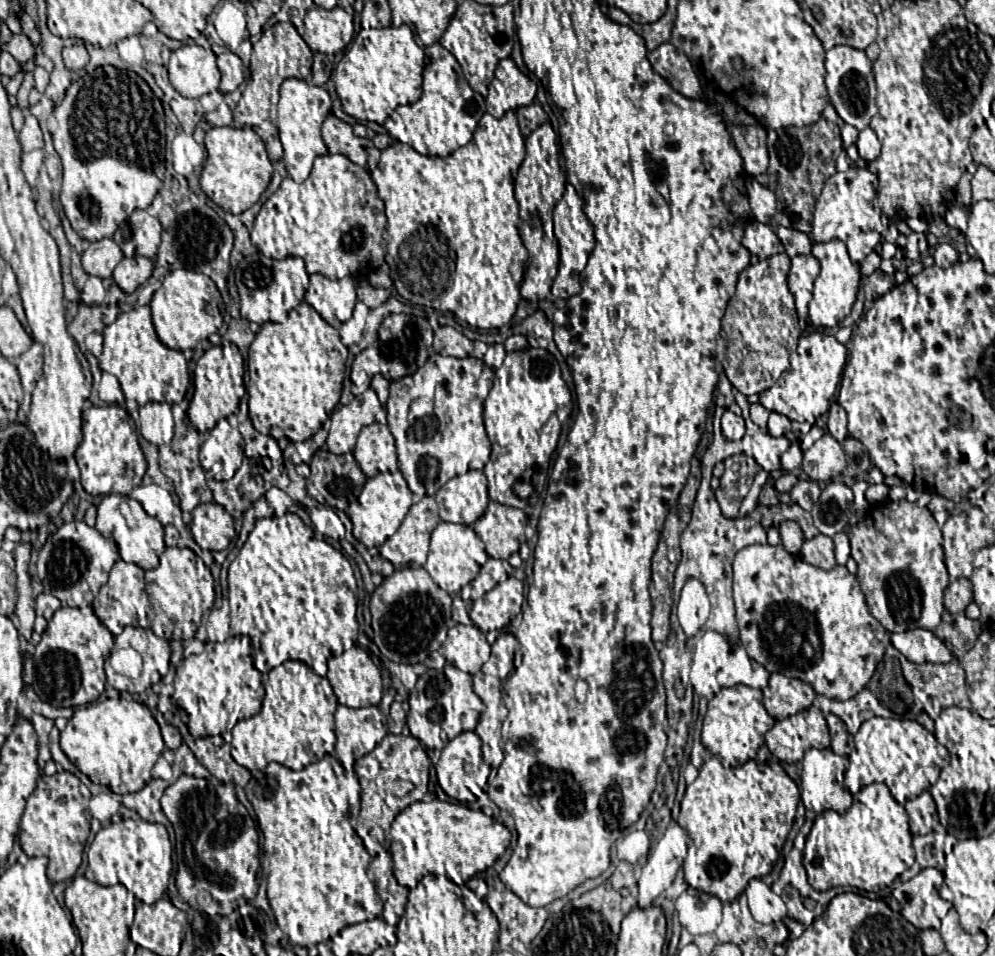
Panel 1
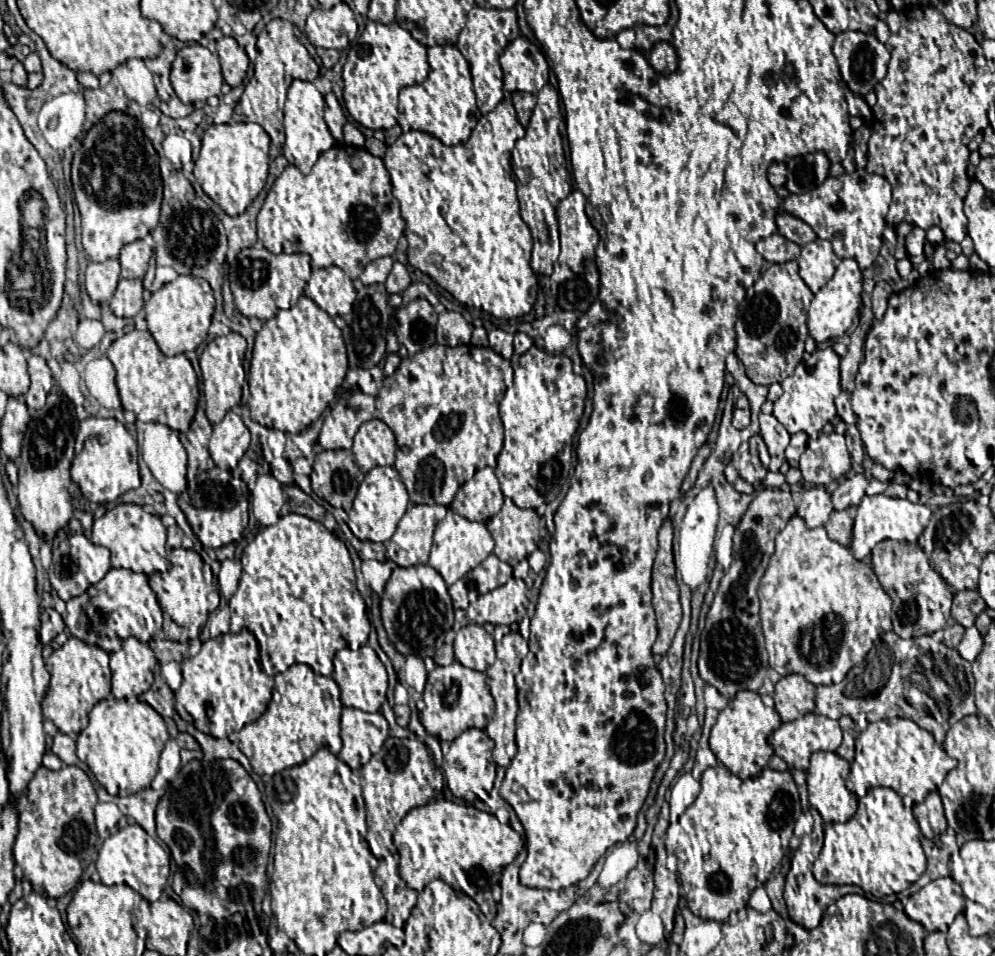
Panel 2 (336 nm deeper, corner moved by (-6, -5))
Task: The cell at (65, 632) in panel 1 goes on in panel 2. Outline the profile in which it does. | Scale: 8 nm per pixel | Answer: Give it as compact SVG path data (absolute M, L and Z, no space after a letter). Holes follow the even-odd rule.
M70 637L60 649L56 649L46 661L50 683L42 699L44 719L52 721L62 733L80 733L88 725L88 713L92 707L110 695L110 675L106 663L108 653L84 645L82 641L76 641L76 637Z

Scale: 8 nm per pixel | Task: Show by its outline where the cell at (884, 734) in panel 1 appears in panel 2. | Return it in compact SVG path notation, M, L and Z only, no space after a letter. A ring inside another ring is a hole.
M894 717L894 719L870 723L868 729L860 735L860 743L866 747L862 749L864 757L868 761L876 761L876 777L880 785L894 789L904 799L906 807L922 803L928 793L938 789L942 779L948 775L948 771L952 771L957 766L957 761L944 753L944 749L934 741L934 737L926 729L920 729L910 719Z

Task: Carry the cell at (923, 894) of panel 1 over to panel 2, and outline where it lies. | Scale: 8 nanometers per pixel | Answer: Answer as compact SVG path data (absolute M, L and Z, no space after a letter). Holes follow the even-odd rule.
M952 877L930 881L914 893L904 905L904 911L914 921L922 923L926 931L947 932L948 925L964 911L966 897Z

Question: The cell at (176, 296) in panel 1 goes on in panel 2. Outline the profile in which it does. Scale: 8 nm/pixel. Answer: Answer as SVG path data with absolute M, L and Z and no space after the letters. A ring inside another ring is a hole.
M180 275L172 283L166 283L162 289L152 293L150 299L144 301L144 311L146 311L148 331L164 355L170 357L194 351L208 335L208 327L214 313L212 289L204 279L192 275Z

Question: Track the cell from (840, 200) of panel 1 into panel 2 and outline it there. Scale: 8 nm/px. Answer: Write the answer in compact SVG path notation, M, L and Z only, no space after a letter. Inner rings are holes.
M856 169L852 175L828 177L822 185L808 193L790 195L782 201L780 211L792 213L806 221L820 239L828 239L832 243L832 249L838 257L856 259L858 267L866 269L878 257L890 197L890 185L882 175Z

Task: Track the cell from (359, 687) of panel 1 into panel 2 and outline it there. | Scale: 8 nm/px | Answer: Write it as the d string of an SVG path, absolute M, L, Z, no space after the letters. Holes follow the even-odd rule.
M362 645L358 651L352 649L342 649L334 656L334 673L332 679L338 683L340 687L340 697L342 703L346 707L354 707L360 711L368 711L368 713L376 713L382 703L386 701L386 693L388 690L388 674L382 661L378 659L378 655L374 653L372 647Z

